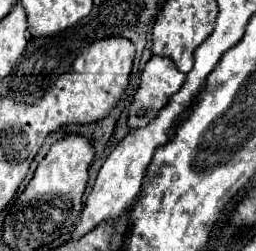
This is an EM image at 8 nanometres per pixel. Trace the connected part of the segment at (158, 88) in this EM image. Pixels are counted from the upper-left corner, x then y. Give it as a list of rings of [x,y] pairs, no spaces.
[[[151,57],[141,71],[141,83],[129,107],[127,125],[137,129],[151,123],[183,83],[185,73],[181,73],[169,57]]]

